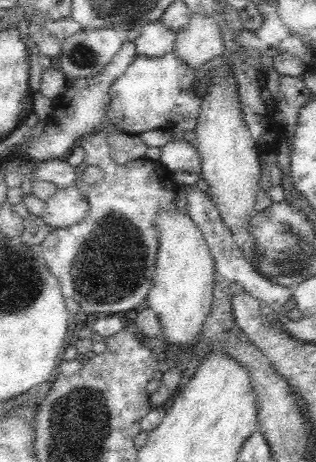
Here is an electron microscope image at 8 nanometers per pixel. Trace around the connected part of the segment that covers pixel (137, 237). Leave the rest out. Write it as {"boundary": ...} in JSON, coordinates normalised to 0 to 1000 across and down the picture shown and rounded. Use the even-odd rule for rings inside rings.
{"boundary":[[[332,284],[278,294],[250,314],[266,320],[269,340],[234,361],[234,396],[275,429],[278,459],[244,483],[209,494],[168,494],[142,511],[127,530],[136,565],[161,595],[190,613],[203,645],[237,647],[263,665],[263,677],[396,677],[459,654],[468,630],[481,623],[481,595],[503,539],[503,489],[491,474],[509,457],[554,457],[554,422],[566,400],[547,387],[551,372],[522,361],[506,344],[459,340],[408,348],[396,357],[364,353],[345,335],[348,314]],[[278,357],[307,357],[329,370],[320,392],[297,400],[278,400],[256,387],[263,368]]]}

